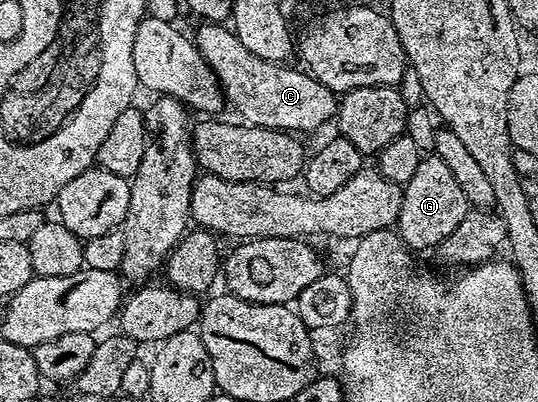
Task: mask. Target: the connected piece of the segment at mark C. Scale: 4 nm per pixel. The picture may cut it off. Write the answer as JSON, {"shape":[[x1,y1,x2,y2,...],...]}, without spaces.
{"shape":[[205,22,195,35,197,49,217,75,224,97,233,103,240,119,255,128,275,128,278,132,302,134,334,119,338,97,323,82,300,67,288,68,288,63,276,64,251,54,233,33,232,27,221,22]]}

